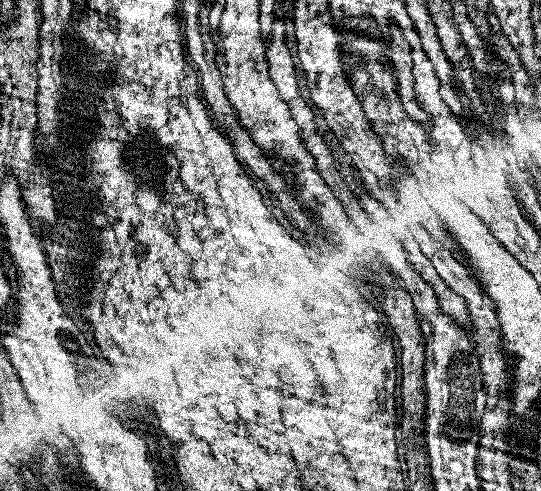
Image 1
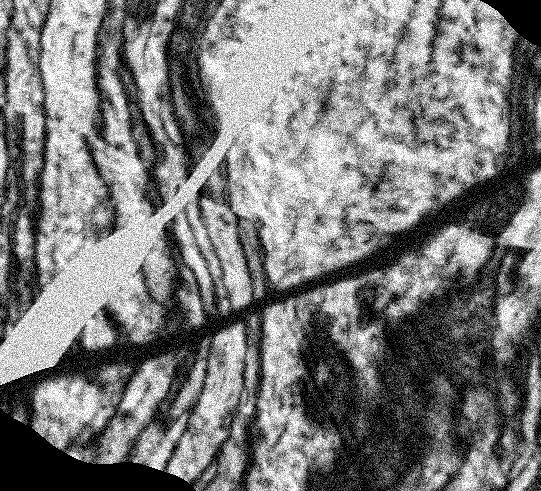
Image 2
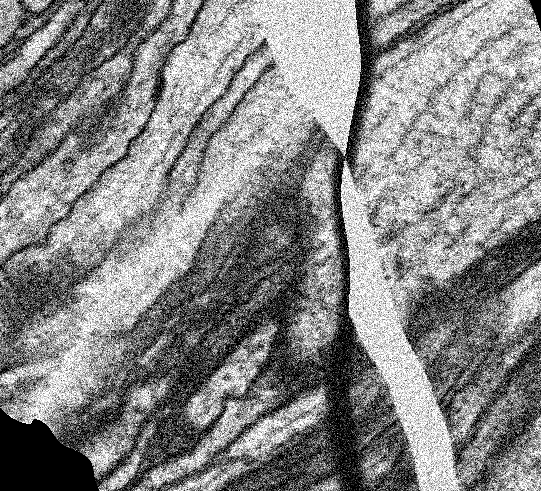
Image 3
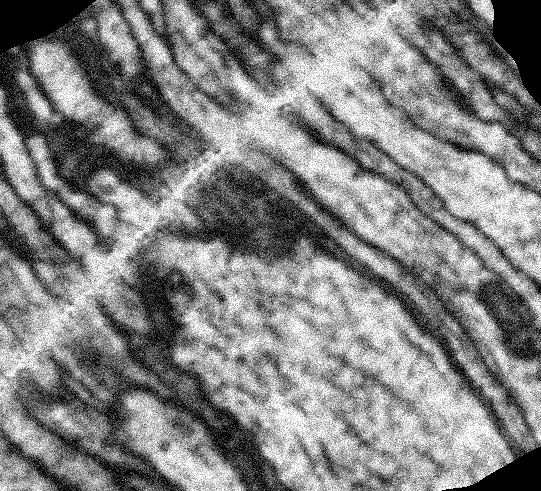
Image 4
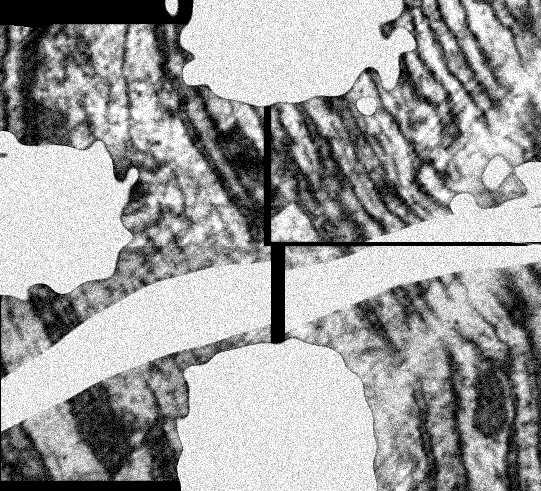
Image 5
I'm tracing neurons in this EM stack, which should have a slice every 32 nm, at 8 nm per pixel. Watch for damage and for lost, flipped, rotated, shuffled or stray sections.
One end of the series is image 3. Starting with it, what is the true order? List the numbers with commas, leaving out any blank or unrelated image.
3, 4, 2, 1, 5

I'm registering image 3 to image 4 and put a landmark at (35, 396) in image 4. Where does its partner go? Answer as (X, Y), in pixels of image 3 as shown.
(393, 477)

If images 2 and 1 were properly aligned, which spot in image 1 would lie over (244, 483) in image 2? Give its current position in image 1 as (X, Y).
(180, 34)

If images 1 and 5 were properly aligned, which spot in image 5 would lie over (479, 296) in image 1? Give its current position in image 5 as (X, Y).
(508, 324)

